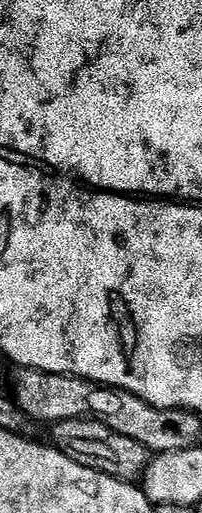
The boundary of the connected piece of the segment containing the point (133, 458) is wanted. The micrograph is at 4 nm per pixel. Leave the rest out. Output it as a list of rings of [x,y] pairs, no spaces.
[[[76,417],[59,421],[52,426],[51,433],[52,444],[71,459],[75,459],[75,463],[98,469],[103,475],[111,475],[120,481],[140,482],[151,460],[151,454],[143,447],[143,443],[135,443],[133,439],[127,439],[127,435],[119,435],[119,431],[111,431],[111,427],[96,419]]]

